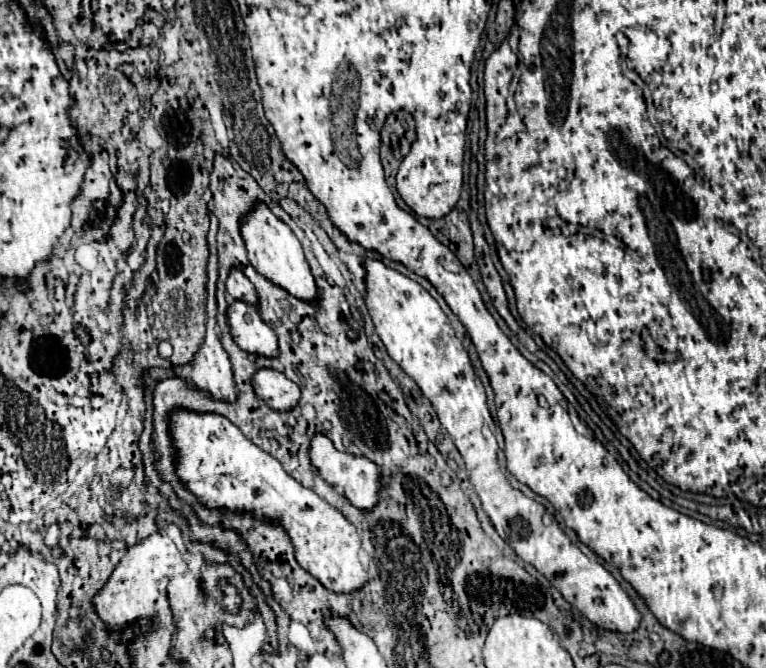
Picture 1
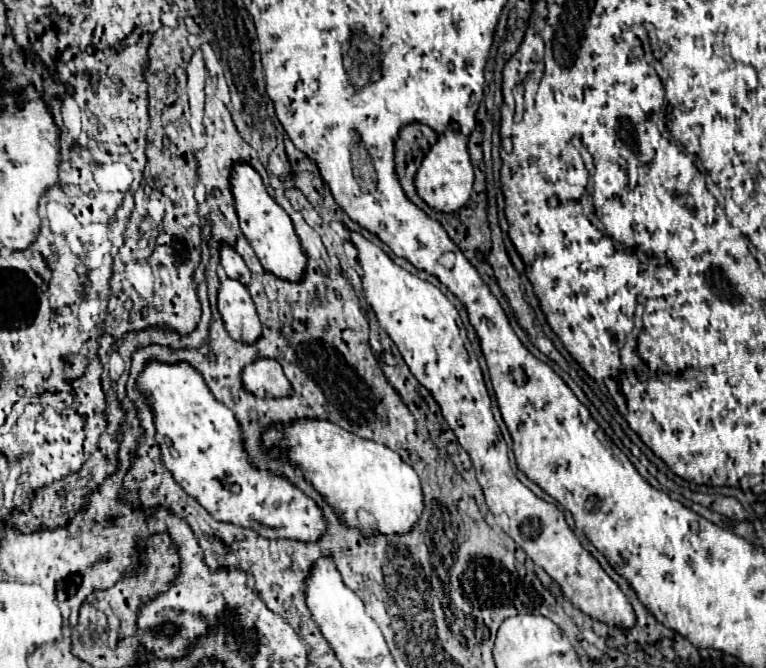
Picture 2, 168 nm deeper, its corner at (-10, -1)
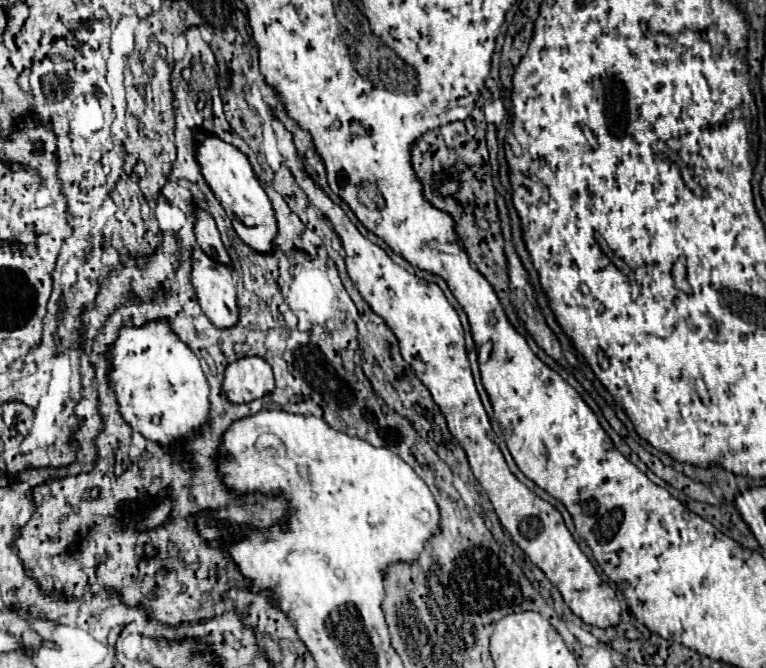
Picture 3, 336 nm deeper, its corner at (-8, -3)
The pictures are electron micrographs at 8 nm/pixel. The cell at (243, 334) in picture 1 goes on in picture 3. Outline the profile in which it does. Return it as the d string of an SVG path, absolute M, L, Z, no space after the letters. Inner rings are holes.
M200 248L194 250L192 284L204 314L216 328L238 324L238 294L232 270L208 258Z

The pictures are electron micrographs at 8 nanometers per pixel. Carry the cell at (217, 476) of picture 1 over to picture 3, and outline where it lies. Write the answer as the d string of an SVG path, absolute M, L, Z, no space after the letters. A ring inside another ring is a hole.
M152 322L142 328L122 328L116 346L112 348L112 362L114 368L108 374L108 380L114 386L122 418L146 440L162 444L172 456L182 452L182 444L190 442L192 434L202 430L210 418L210 388L194 352L170 332L166 322Z

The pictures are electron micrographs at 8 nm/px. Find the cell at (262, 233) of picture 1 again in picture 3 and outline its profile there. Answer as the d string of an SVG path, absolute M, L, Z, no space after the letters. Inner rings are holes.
M202 132L198 134L196 158L202 166L202 174L208 186L212 188L212 192L224 206L226 214L230 214L230 220L238 238L256 252L262 252L262 254L274 252L274 240L278 236L278 222L274 220L274 208L270 204L270 198L260 186L248 158L232 144L226 144L220 138L208 136Z

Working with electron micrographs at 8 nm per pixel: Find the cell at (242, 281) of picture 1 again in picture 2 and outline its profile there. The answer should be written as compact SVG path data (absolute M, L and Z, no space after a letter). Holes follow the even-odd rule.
M226 242L220 244L220 264L228 278L236 278L236 280L244 282L244 286L248 286L250 270L244 264L244 260L240 258L240 254L234 248L230 248Z

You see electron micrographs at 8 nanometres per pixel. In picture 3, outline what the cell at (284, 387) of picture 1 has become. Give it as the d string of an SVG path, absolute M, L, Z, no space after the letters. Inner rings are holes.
M258 356L240 358L226 368L222 388L234 404L252 402L274 390L274 372L270 364Z

